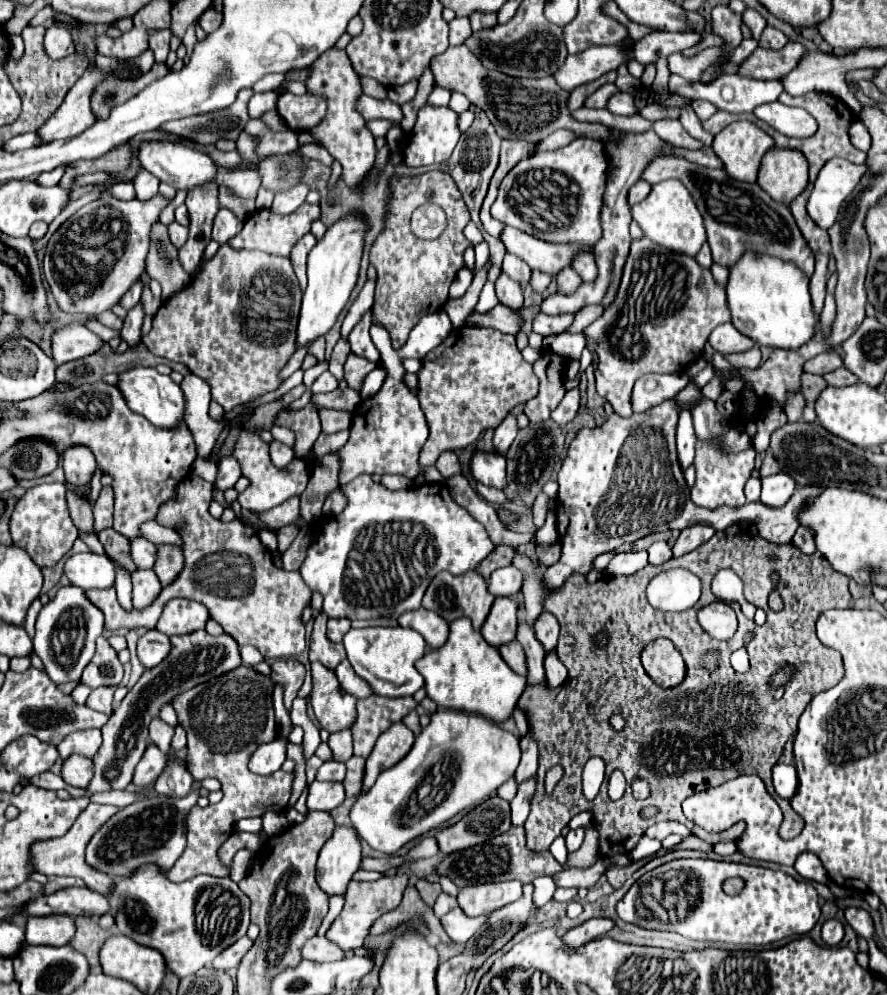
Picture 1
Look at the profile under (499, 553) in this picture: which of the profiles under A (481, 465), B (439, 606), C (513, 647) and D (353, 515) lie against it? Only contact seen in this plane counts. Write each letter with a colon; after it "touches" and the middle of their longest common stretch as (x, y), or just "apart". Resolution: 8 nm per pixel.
A: apart
B: touches (481, 575)
C: apart
D: touches (485, 557)

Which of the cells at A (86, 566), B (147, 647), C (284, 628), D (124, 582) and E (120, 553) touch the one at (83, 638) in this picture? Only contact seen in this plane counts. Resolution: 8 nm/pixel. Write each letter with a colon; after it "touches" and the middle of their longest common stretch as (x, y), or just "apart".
A: touches (79, 586)
B: apart
C: touches (96, 607)
D: apart
E: apart

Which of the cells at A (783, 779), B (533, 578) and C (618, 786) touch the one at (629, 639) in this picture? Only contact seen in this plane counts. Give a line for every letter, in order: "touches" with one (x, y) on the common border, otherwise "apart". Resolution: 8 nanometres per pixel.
A: touches (773, 785)
B: touches (546, 600)
C: touches (608, 781)

